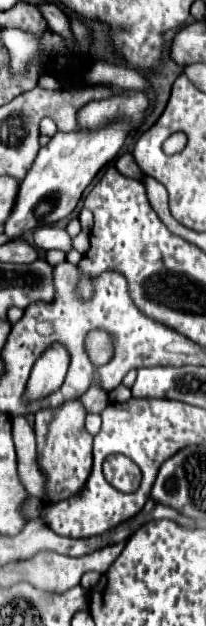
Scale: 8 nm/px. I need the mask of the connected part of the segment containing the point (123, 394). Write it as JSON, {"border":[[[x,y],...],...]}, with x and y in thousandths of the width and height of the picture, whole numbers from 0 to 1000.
{"border":[[[578,615],[568,621],[549,621],[529,628],[529,641],[539,644],[597,644],[597,641],[626,641],[626,637],[636,637],[636,625],[607,615]]]}

